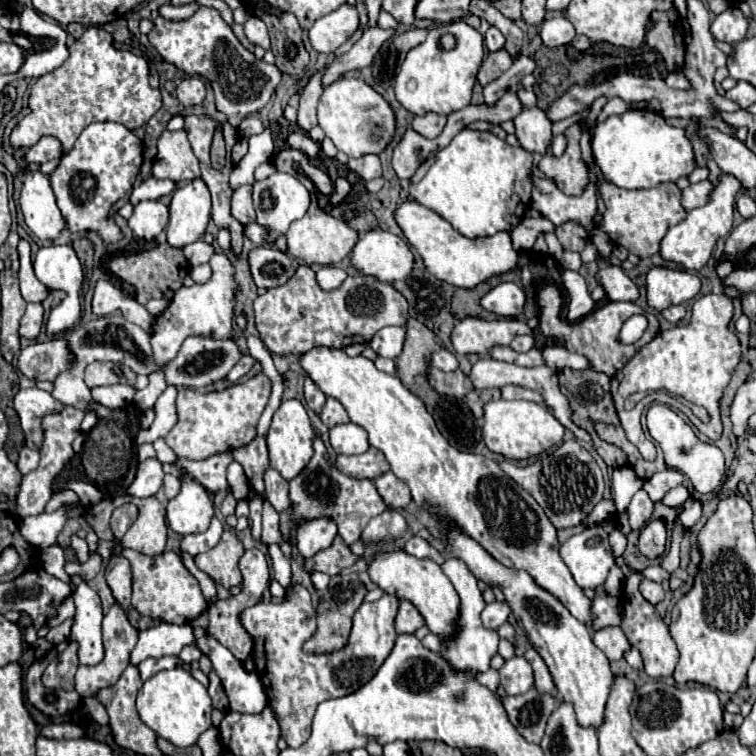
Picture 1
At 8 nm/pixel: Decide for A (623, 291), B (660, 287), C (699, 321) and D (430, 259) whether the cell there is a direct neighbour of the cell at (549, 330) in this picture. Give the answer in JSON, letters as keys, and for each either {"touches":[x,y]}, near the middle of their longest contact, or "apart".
{"A":{"touches":[622,300]},"B":{"touches":[651,310]},"C":{"touches":[635,354]},"D":"apart"}

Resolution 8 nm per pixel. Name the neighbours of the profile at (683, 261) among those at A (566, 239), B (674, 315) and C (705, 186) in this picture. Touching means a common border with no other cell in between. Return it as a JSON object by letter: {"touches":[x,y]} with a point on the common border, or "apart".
{"A":"apart","B":"apart","C":{"touches":[708,199]}}

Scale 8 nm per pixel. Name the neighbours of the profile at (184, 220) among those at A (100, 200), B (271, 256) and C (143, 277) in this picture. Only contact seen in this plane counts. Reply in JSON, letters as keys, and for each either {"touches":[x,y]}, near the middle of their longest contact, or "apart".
{"A":"apart","B":"apart","C":{"touches":[174,246]}}

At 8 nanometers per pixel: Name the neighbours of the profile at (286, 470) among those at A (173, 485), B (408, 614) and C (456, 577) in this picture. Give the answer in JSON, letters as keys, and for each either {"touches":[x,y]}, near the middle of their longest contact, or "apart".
{"A":"apart","B":"apart","C":"apart"}

